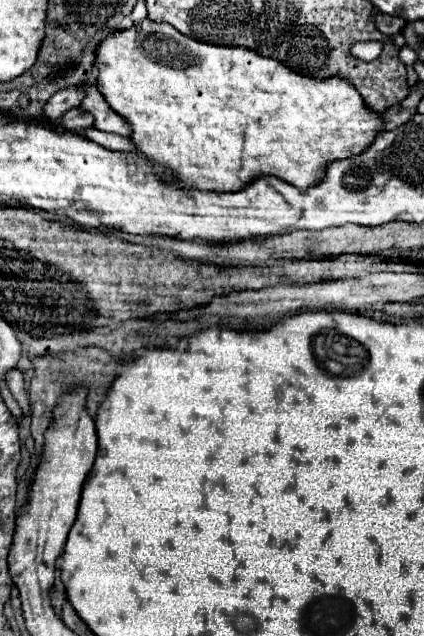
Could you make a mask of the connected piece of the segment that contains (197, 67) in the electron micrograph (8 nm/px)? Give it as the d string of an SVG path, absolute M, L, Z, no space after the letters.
M142 20L134 24L130 30L110 34L98 48L96 56L96 68L98 68L98 90L106 98L106 102L122 116L126 122L134 128L132 132L132 142L134 146L152 162L164 164L182 184L184 188L200 188L200 190L212 190L212 192L238 192L242 190L248 182L254 182L260 176L278 176L280 180L298 186L298 190L306 190L318 180L322 180L328 162L342 160L346 156L356 156L358 152L364 152L378 136L382 130L384 118L378 112L370 112L366 108L362 96L358 90L352 88L352 84L342 78L342 76L330 76L326 80L312 80L310 76L298 74L292 68L286 68L282 62L274 58L264 58L254 50L248 48L228 48L228 46L214 46L214 44L204 44L198 40L192 40L184 34L180 34L174 26L166 22L150 22Z

